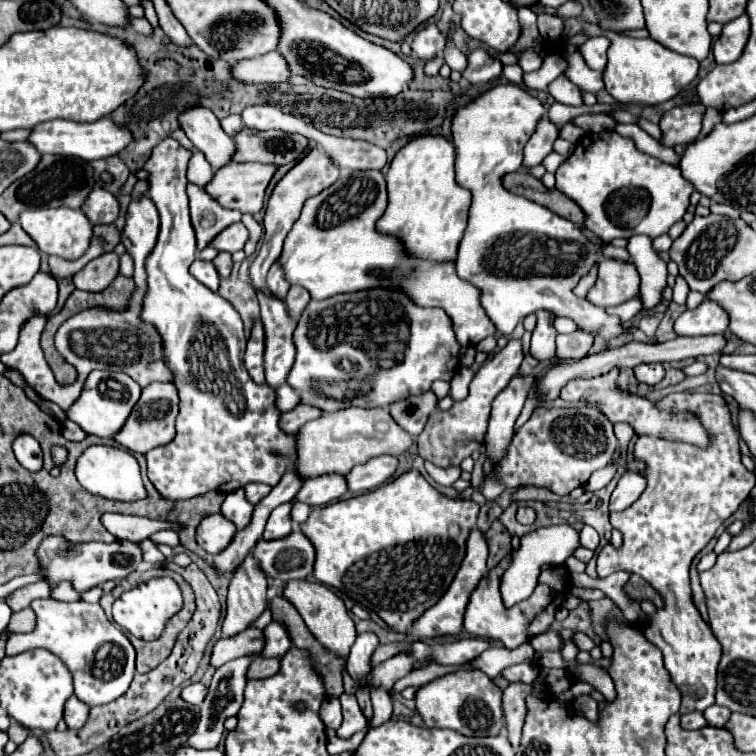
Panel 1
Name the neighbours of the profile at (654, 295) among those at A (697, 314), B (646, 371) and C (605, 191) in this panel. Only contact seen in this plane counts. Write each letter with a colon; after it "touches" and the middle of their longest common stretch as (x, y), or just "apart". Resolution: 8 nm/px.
A: apart
B: apart
C: touches (643, 234)

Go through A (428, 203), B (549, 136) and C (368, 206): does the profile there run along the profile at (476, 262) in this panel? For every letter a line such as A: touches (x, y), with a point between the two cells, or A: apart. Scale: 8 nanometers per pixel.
A: touches (470, 200)
B: touches (527, 141)
C: touches (479, 295)

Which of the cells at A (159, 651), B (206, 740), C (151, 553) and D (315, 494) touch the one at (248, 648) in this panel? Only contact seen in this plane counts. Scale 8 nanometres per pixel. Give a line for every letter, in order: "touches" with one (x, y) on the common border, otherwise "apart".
A: apart
B: touches (235, 659)
C: apart
D: apart

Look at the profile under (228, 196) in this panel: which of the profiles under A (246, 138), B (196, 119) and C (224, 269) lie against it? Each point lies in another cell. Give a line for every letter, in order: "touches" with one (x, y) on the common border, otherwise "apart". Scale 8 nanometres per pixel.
A: touches (255, 161)
B: touches (223, 166)
C: apart

